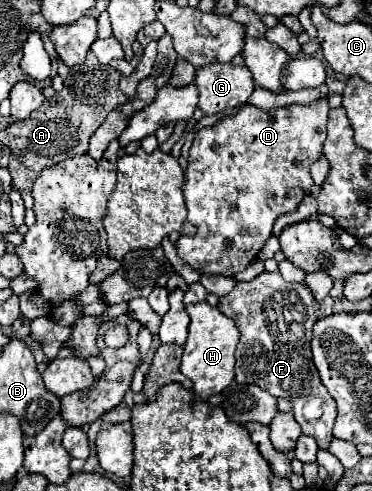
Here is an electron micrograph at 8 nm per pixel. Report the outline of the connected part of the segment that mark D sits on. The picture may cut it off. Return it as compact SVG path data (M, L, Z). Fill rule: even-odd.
M328 98L314 100L306 106L292 104L272 110L260 110L252 104L244 104L238 114L226 116L214 126L194 130L184 198L188 206L188 220L198 228L198 232L194 236L180 236L176 242L178 256L192 270L200 270L200 274L236 276L256 258L266 240L272 236L274 220L286 212L294 212L314 186L310 166L322 156L328 110Z

